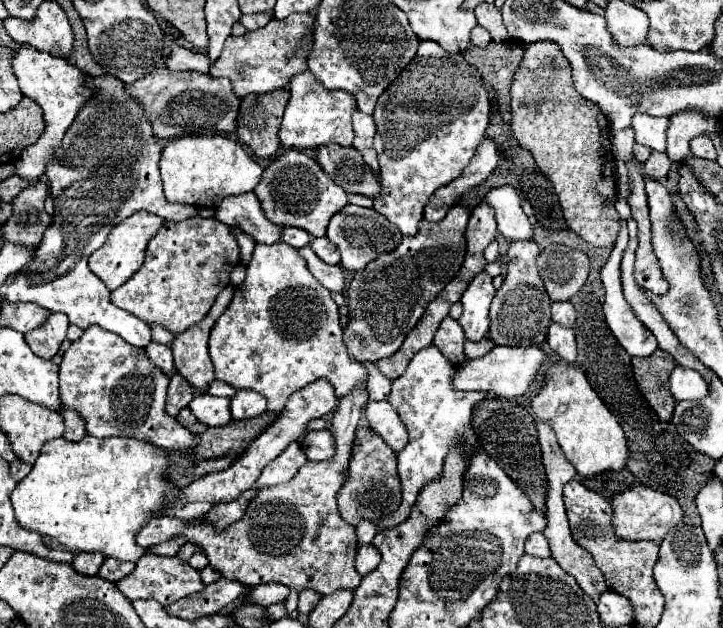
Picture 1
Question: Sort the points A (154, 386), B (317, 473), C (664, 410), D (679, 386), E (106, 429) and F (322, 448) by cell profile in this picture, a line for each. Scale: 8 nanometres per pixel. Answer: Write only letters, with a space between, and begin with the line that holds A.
A E
B
C
D
F

